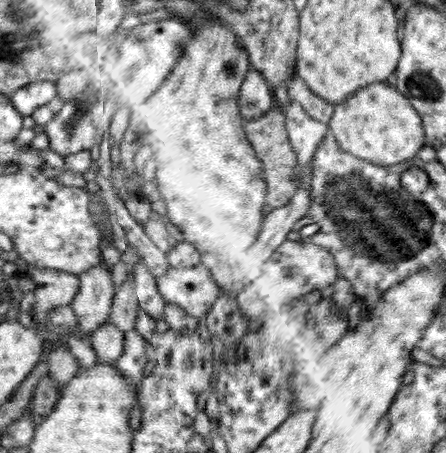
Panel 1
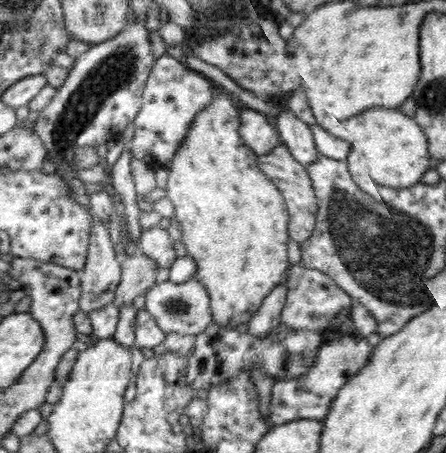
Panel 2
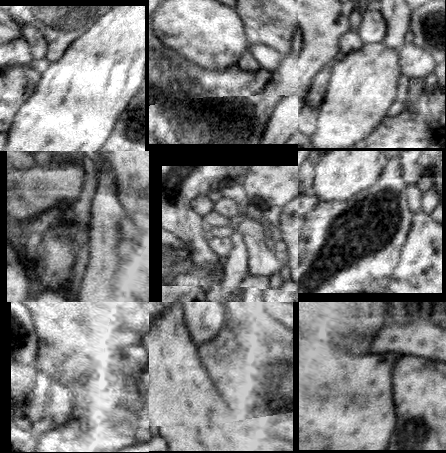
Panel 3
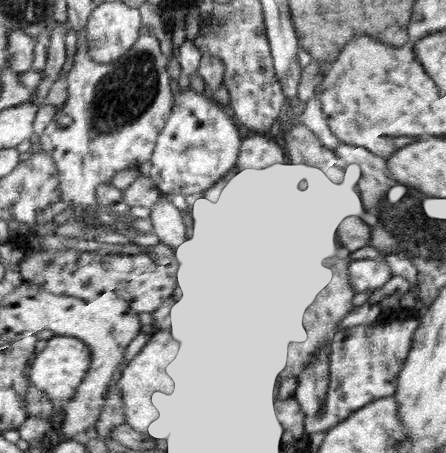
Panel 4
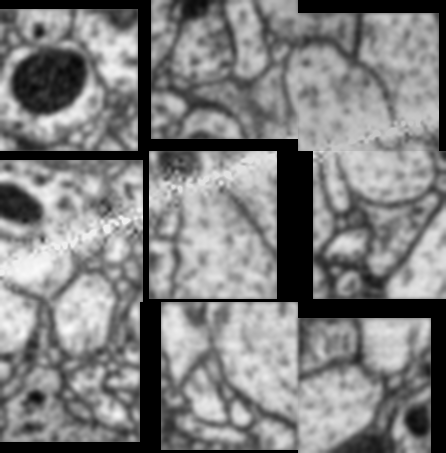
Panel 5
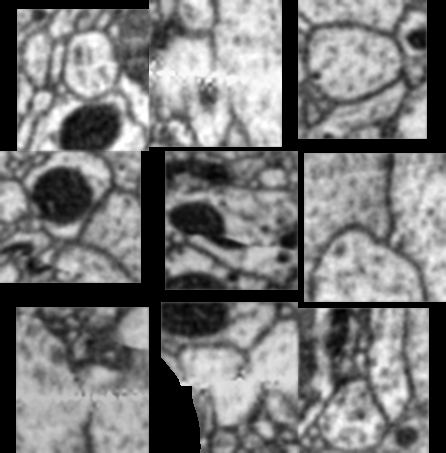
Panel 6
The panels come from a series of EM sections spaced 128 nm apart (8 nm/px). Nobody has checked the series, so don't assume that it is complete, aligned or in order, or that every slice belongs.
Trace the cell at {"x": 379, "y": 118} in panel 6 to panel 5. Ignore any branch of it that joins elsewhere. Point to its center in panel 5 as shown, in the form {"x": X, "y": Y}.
{"x": 354, "y": 244}

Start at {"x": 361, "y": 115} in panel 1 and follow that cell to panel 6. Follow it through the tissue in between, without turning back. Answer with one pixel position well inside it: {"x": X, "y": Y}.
{"x": 347, "y": 64}

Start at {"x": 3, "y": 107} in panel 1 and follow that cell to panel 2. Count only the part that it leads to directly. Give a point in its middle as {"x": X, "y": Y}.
{"x": 0, "y": 118}

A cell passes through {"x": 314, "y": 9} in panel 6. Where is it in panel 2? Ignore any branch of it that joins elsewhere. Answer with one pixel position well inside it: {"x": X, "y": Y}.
{"x": 345, "y": 60}

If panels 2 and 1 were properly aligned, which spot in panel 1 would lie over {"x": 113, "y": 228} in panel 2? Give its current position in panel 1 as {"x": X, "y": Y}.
{"x": 111, "y": 233}

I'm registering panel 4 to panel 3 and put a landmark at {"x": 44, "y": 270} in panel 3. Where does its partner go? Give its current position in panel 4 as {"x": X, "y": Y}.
{"x": 245, "y": 105}

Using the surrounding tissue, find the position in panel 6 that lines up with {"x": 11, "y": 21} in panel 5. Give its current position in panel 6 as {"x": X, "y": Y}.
{"x": 57, "y": 68}

